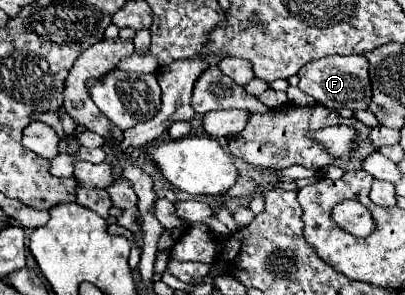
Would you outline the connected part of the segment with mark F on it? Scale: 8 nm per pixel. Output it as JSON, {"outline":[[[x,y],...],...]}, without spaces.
{"outline":[[[333,55],[317,61],[309,61],[305,67],[299,69],[299,89],[311,95],[319,105],[331,109],[367,109],[371,95],[369,95],[369,71],[367,59],[363,55]]]}

